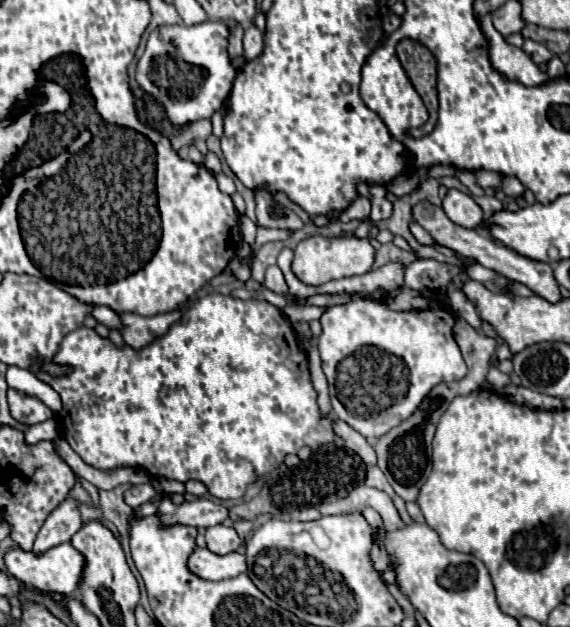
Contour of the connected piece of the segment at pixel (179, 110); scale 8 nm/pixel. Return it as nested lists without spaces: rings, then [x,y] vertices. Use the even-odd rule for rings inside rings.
[[[211,20],[195,26],[161,26],[151,32],[145,54],[137,62],[135,80],[163,106],[169,124],[211,120],[221,110],[237,72],[227,54],[227,36],[227,24]]]

